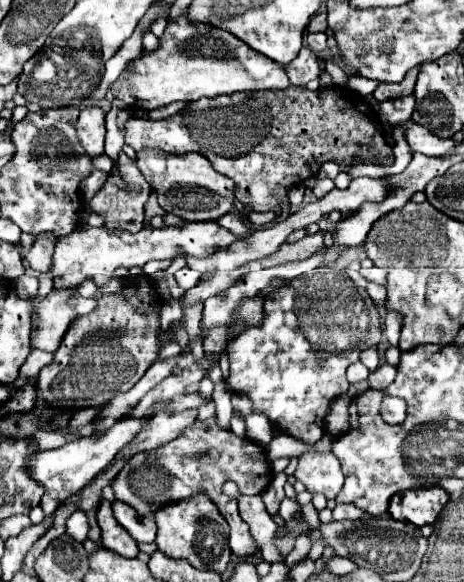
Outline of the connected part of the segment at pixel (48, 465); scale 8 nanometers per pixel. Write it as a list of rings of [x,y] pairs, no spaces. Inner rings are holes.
[[[149,416],[143,418],[127,418],[127,420],[119,420],[115,422],[107,432],[103,432],[101,436],[93,436],[93,438],[77,438],[73,442],[67,442],[61,448],[55,450],[45,450],[39,452],[37,456],[29,458],[29,464],[33,466],[33,478],[37,478],[43,486],[45,486],[45,496],[41,500],[41,508],[43,512],[49,516],[53,514],[53,510],[57,506],[61,506],[61,502],[65,502],[69,496],[77,494],[77,490],[85,488],[99,472],[103,472],[113,458],[117,456],[117,452],[121,448],[125,448],[149,422]]]

